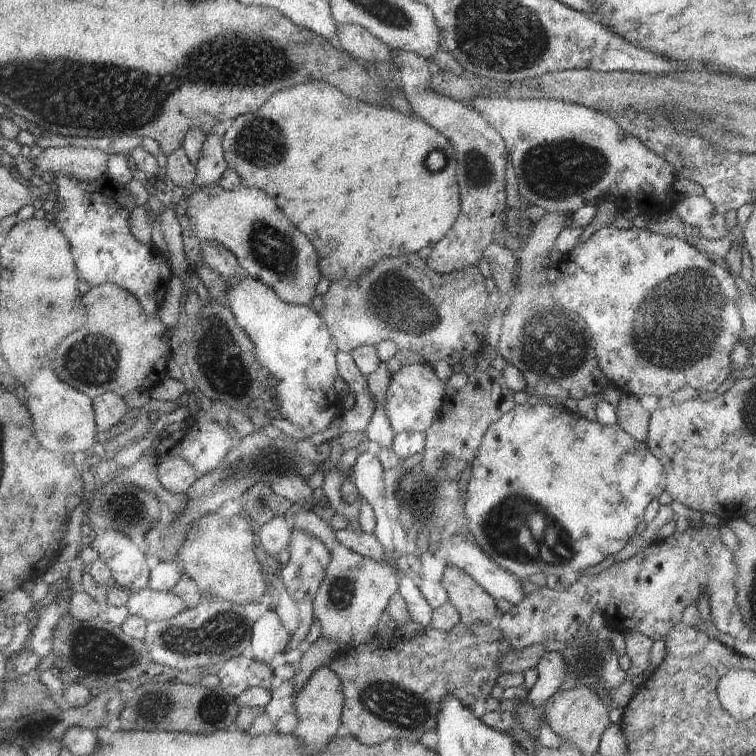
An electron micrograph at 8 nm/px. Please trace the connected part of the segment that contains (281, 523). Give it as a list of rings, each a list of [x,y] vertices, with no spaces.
[[[282,514],[270,518],[259,527],[258,531],[259,546],[264,548],[266,555],[274,564],[276,557],[289,548],[292,528]]]

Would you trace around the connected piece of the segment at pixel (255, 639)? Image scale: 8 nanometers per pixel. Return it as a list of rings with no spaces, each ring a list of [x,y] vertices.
[[[270,604],[253,626],[252,644],[247,653],[259,662],[269,664],[273,656],[288,650],[291,632],[281,624],[279,614]]]

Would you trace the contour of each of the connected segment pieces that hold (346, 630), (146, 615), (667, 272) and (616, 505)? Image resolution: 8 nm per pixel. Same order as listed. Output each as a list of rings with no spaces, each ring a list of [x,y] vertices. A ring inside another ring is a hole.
[[[341,542],[333,548],[332,560],[323,584],[313,598],[315,620],[321,626],[320,637],[337,642],[339,649],[369,644],[376,639],[381,614],[399,587],[399,572],[389,562],[379,562],[347,549]]]
[[[150,587],[131,594],[131,600],[127,602],[127,608],[129,608],[130,615],[141,616],[148,623],[171,619],[188,610],[185,606],[185,600],[181,600],[177,594],[163,593]]]
[[[635,224],[629,229],[619,229],[607,225],[596,231],[584,243],[577,243],[574,249],[564,256],[557,270],[561,275],[554,281],[553,299],[557,302],[557,306],[583,318],[587,325],[587,334],[593,339],[596,346],[596,357],[600,367],[607,375],[609,383],[613,384],[621,393],[637,395],[638,399],[644,394],[660,397],[667,396],[687,385],[696,390],[699,397],[702,398],[708,396],[710,392],[715,392],[725,382],[725,378],[730,374],[729,352],[731,352],[733,344],[740,342],[744,337],[742,319],[737,310],[737,293],[733,279],[725,270],[709,261],[701,248],[692,247],[691,243],[673,235],[665,237],[660,233],[653,233],[639,224]]]
[[[551,404],[517,405],[516,408],[509,410],[497,423],[489,428],[487,435],[484,437],[484,443],[481,444],[480,455],[477,456],[477,459],[473,462],[473,468],[471,468],[471,478],[468,482],[468,504],[465,512],[469,516],[469,528],[473,532],[473,541],[499,568],[518,575],[521,579],[528,579],[529,576],[534,574],[545,576],[553,574],[560,579],[569,580],[572,576],[583,572],[585,568],[593,568],[593,566],[601,564],[607,556],[619,554],[631,542],[631,538],[636,535],[637,524],[643,520],[645,506],[651,500],[655,500],[663,492],[663,488],[666,487],[666,472],[663,472],[661,465],[660,461],[647,448],[646,443],[637,442],[631,434],[618,426],[607,426],[599,421],[593,422],[579,416],[570,404],[557,404],[555,406],[551,406]],[[529,514],[545,516],[545,520],[553,520],[553,524],[557,522],[559,528],[557,526],[533,528],[533,524],[529,524]]]

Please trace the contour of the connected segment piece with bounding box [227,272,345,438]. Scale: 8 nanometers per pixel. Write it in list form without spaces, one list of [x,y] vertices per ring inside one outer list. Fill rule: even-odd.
[[[247,272],[229,276],[227,289],[227,305],[253,340],[257,364],[269,370],[279,382],[277,402],[283,419],[296,425],[307,438],[327,430],[345,410],[343,398],[335,390],[335,380],[340,376],[337,372],[340,349],[322,316],[312,306],[284,302],[271,286]]]

